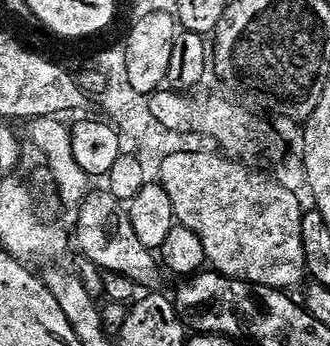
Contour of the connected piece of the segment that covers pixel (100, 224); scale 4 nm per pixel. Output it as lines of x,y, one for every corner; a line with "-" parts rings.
106,189
93,190
88,194
80,215
80,249
81,256
92,261
107,274
116,273
132,279
143,287
159,288
162,277
161,266
155,252
146,249
130,221
128,208
123,200
118,199

